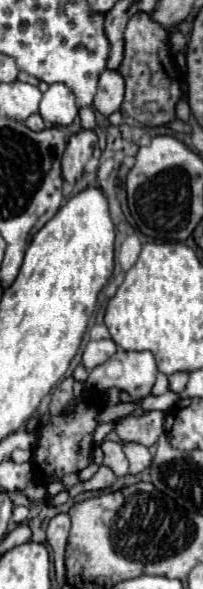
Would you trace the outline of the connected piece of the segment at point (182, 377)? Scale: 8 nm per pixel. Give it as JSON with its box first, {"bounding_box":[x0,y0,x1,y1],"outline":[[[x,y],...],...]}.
{"bounding_box":[169,372,187,394],"outline":[[[177,372],[177,374],[171,374],[169,376],[169,390],[175,392],[175,394],[181,394],[185,390],[185,384],[187,384],[187,372]]]}

